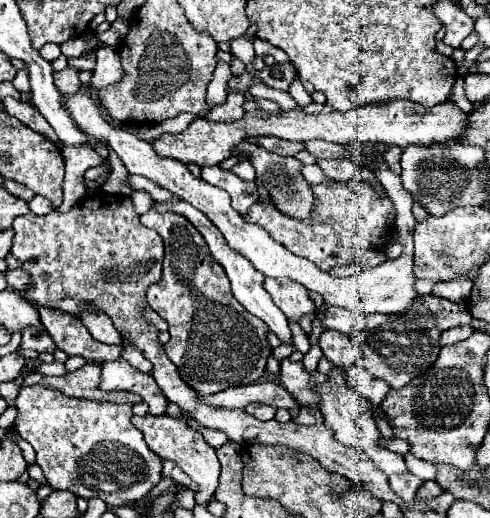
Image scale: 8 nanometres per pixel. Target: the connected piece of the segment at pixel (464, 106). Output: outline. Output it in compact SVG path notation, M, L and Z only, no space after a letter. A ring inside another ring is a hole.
M460 77L460 79L454 83L454 87L452 87L450 99L452 99L452 103L456 103L464 113L472 113L472 111L474 111L474 105L464 97L464 89L462 89L462 85L464 85L464 79Z

